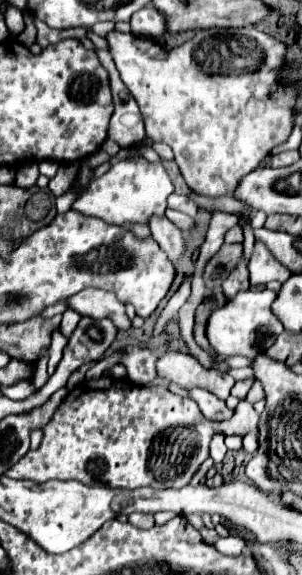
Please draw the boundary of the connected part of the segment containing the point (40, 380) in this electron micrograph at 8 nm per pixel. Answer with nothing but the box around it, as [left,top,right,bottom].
[32,356,48,390]

